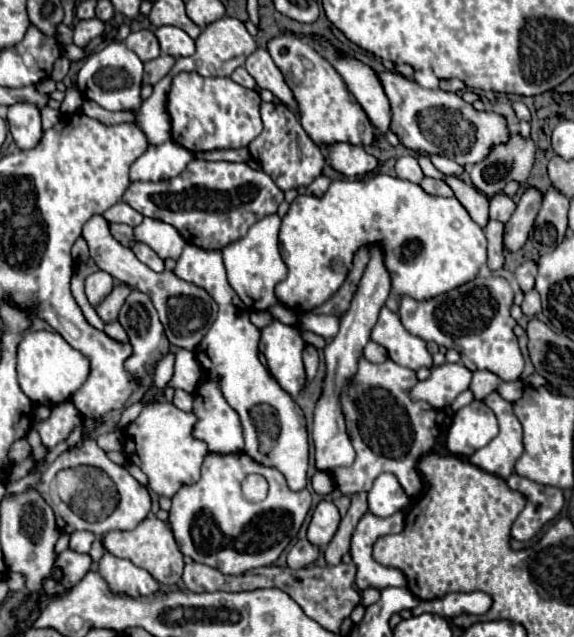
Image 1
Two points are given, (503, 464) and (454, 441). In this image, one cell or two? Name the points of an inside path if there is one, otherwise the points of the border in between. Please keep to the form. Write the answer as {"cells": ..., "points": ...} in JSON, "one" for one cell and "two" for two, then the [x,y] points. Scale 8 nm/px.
{"cells":"two","points":[[468,458],[472,457],[478,450],[484,448],[484,446],[487,446],[499,434],[499,426],[496,415],[494,414],[494,411],[483,401]]}

